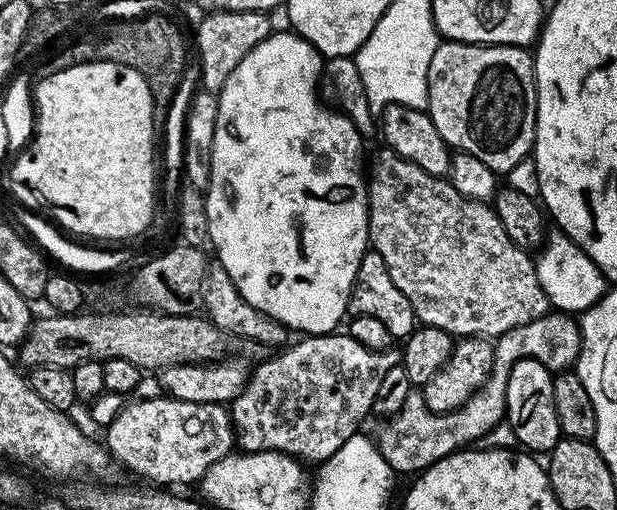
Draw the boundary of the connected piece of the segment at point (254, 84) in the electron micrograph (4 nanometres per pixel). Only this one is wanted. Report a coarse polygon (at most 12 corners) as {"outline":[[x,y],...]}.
{"outline":[[275,31],[217,93],[208,240],[287,330],[347,315],[364,137]]}

